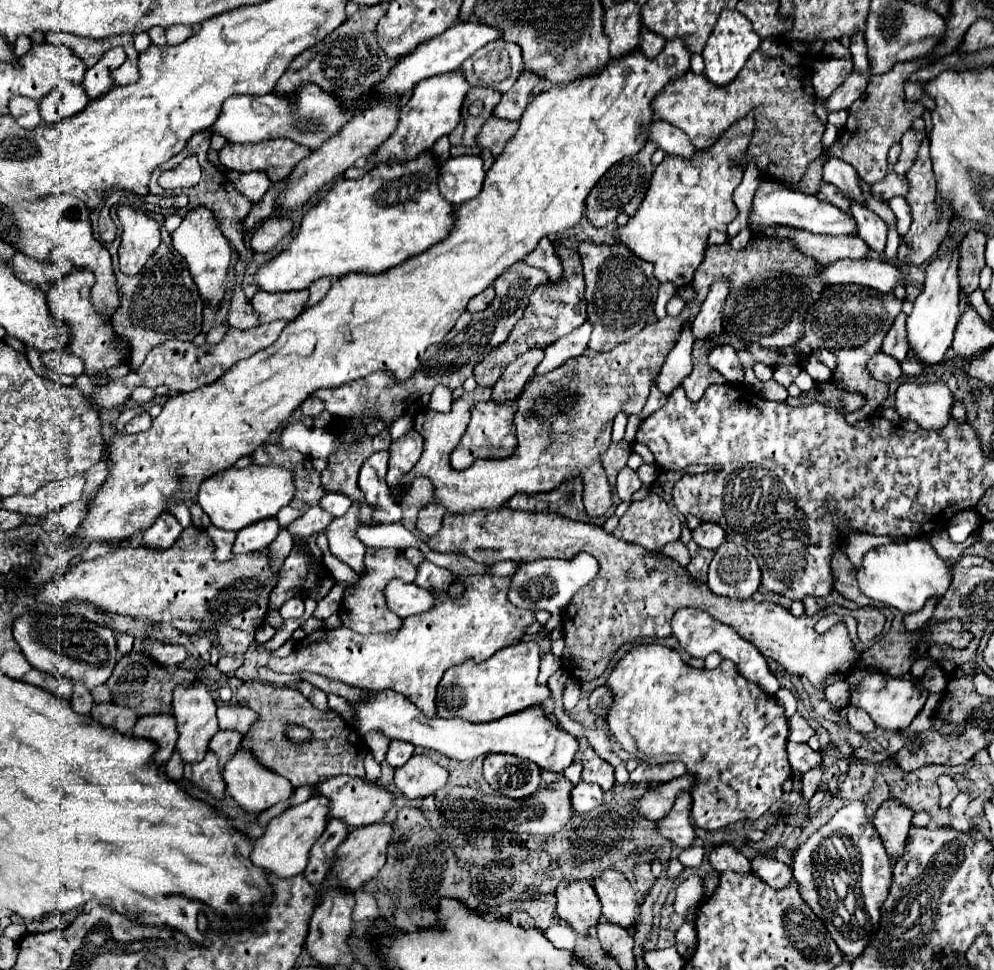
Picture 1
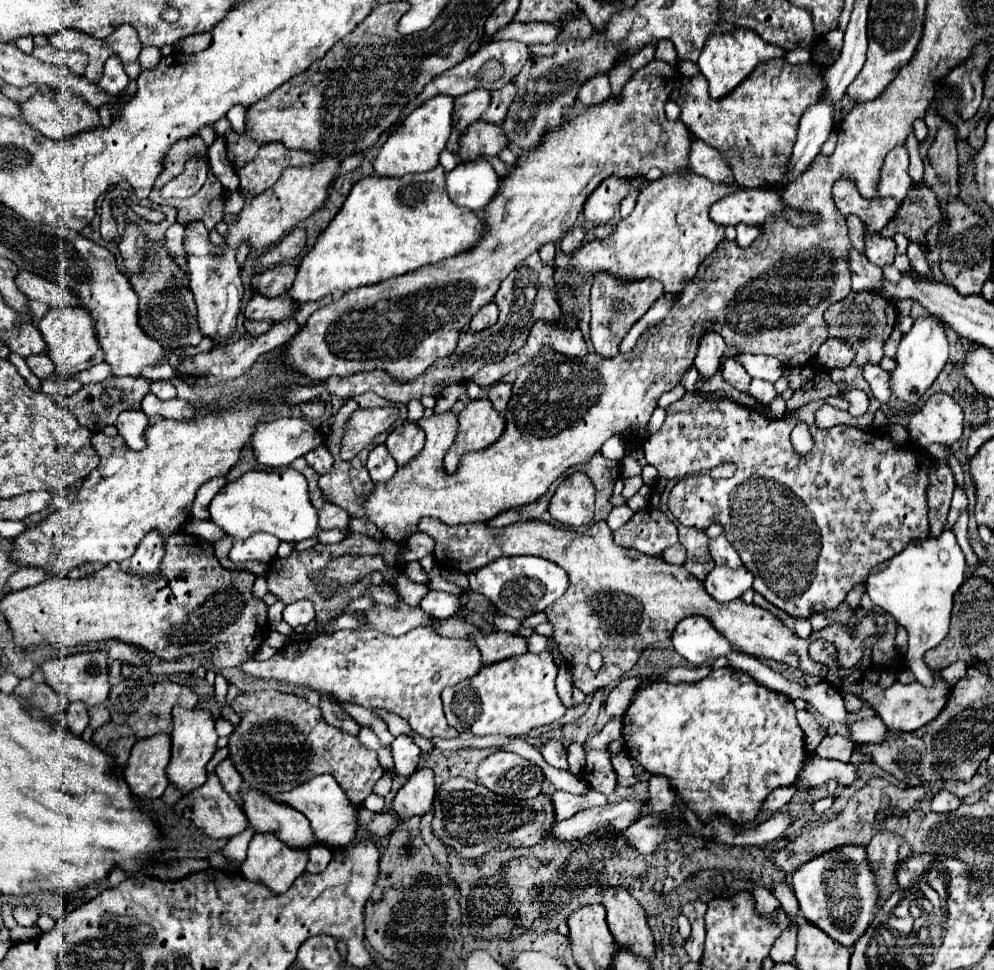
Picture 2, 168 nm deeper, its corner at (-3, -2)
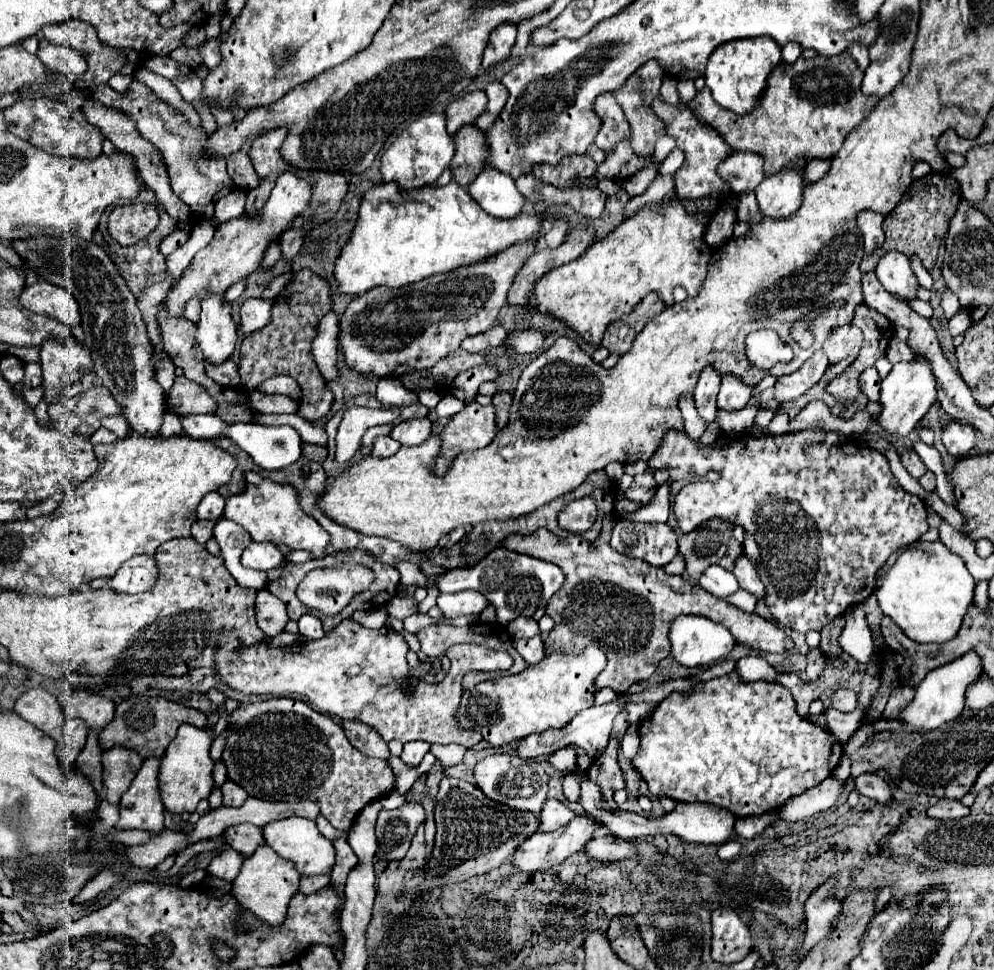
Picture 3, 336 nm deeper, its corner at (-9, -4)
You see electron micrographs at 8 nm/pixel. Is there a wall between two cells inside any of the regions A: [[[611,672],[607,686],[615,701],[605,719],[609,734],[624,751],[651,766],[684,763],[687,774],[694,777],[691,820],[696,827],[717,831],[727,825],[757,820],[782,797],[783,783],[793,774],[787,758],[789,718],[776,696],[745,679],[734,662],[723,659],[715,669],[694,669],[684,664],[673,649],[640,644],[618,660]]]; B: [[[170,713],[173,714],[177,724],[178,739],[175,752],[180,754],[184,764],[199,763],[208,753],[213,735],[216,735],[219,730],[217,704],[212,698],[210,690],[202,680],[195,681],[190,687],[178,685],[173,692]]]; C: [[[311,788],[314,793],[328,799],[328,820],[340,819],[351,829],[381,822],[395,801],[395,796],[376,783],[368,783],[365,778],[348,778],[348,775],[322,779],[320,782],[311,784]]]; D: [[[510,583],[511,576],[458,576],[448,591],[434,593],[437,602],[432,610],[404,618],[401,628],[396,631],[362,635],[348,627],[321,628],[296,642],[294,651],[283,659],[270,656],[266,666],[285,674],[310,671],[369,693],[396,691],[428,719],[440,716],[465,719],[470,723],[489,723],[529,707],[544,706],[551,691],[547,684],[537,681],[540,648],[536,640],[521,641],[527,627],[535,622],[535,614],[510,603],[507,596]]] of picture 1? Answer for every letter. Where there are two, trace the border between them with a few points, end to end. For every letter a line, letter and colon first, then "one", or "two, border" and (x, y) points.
A: one
B: one
C: one
D: two, border (520, 641), (503, 646), (477, 663), (469, 659), (450, 667), (436, 687), (437, 715)

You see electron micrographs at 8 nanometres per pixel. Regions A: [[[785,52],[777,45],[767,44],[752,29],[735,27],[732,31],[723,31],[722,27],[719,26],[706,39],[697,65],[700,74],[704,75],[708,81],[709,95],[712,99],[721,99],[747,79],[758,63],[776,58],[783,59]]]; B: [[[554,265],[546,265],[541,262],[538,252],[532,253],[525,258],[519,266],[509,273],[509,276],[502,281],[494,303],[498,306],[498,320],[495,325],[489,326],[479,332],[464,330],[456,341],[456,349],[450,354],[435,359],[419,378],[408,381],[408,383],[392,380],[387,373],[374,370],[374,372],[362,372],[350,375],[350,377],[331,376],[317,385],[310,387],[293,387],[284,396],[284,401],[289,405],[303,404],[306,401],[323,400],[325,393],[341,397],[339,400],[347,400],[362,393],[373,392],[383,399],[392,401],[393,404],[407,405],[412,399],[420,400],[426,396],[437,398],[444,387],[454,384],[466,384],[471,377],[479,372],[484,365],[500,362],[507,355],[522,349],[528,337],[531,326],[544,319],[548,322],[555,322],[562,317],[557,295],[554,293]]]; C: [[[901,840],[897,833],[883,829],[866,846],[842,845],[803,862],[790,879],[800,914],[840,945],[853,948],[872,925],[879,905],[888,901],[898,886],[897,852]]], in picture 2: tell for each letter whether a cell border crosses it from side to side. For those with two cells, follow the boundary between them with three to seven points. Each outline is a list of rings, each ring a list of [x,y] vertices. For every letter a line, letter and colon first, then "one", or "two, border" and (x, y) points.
A: one
B: one
C: two, border (866, 845), (866, 856), (877, 874), (878, 900), (880, 903)

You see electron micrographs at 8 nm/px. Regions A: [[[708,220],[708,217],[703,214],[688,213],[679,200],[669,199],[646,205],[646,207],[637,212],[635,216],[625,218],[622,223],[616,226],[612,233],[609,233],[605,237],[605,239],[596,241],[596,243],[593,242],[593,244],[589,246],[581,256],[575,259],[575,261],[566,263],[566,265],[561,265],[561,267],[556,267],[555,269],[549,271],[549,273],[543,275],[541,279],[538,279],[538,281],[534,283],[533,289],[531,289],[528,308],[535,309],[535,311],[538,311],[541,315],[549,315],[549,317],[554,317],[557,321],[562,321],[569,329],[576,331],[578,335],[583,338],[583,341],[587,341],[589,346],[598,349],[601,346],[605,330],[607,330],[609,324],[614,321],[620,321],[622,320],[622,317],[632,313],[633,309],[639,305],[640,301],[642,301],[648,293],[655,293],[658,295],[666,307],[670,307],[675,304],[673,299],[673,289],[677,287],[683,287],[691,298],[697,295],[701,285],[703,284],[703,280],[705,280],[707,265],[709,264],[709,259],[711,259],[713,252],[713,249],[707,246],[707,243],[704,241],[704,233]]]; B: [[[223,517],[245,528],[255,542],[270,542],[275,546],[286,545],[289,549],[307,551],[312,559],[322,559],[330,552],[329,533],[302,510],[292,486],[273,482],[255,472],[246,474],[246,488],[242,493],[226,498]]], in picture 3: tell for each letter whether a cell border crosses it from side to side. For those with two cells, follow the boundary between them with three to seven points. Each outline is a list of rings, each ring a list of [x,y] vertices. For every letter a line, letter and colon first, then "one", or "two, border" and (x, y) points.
A: one
B: one

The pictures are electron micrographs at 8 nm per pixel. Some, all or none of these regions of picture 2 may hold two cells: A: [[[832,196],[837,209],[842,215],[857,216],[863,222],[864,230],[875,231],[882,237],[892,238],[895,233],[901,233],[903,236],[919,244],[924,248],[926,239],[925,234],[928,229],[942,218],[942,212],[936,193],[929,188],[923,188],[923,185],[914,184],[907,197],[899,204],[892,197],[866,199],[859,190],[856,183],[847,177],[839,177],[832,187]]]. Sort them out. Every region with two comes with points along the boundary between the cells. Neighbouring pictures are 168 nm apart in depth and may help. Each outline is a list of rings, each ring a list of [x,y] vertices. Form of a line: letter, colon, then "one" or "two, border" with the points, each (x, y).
A: two, border (900, 204), (886, 224), (877, 231)

